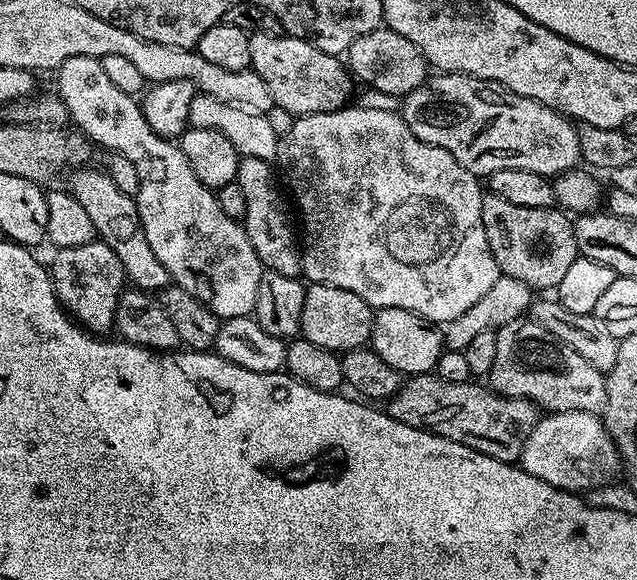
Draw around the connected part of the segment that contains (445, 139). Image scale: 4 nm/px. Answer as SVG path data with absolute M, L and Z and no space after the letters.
M465 73L432 75L414 91L410 91L403 98L402 105L406 127L410 127L410 131L414 131L414 135L422 139L422 143L430 143L434 147L442 147L442 151L450 151L450 155L454 155L454 159L462 163L466 171L476 174L480 179L486 179L494 171L502 171L505 167L534 171L552 179L581 164L576 125L569 118L557 109L546 107L534 99L526 99L526 95L518 95L493 81L467 77Z

